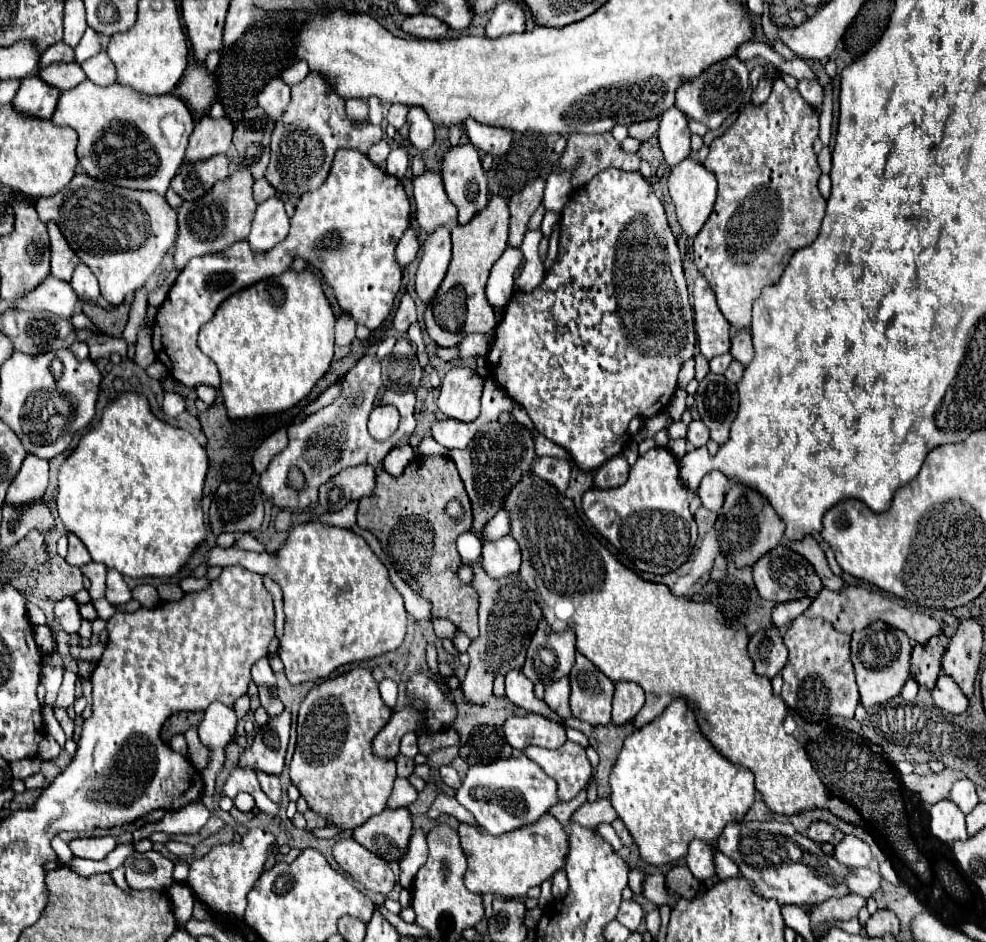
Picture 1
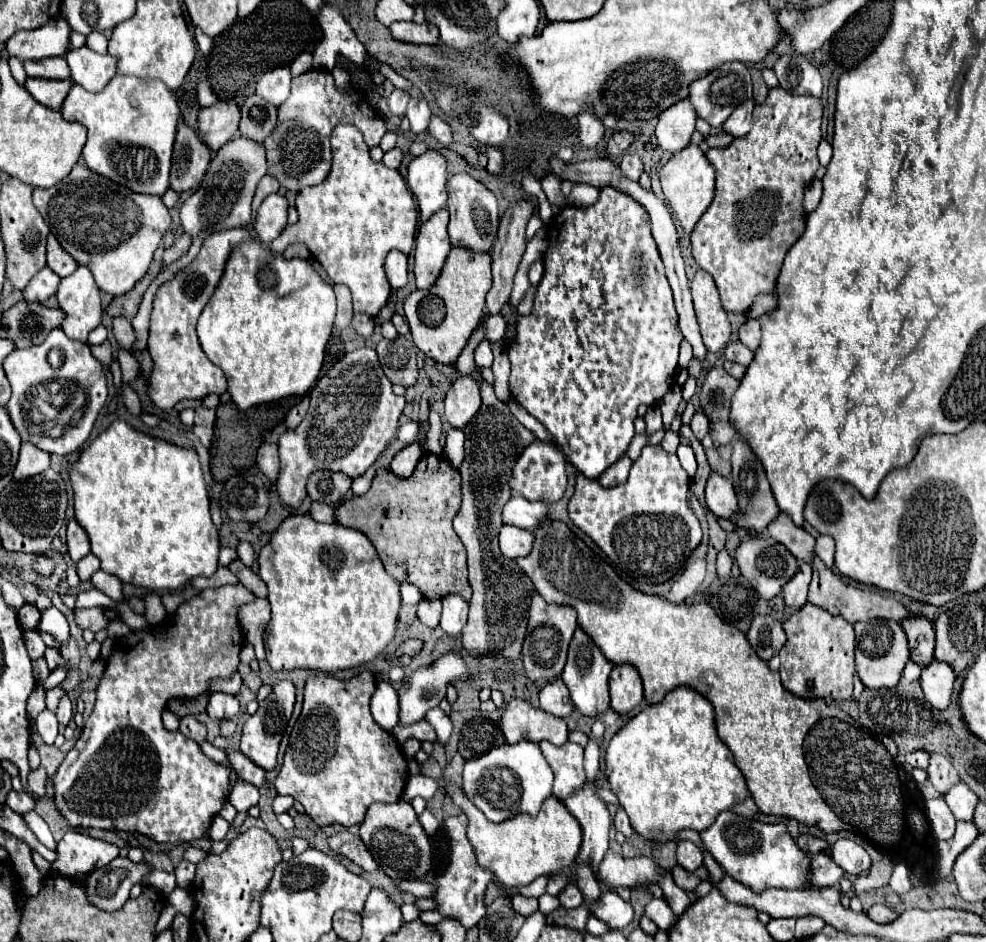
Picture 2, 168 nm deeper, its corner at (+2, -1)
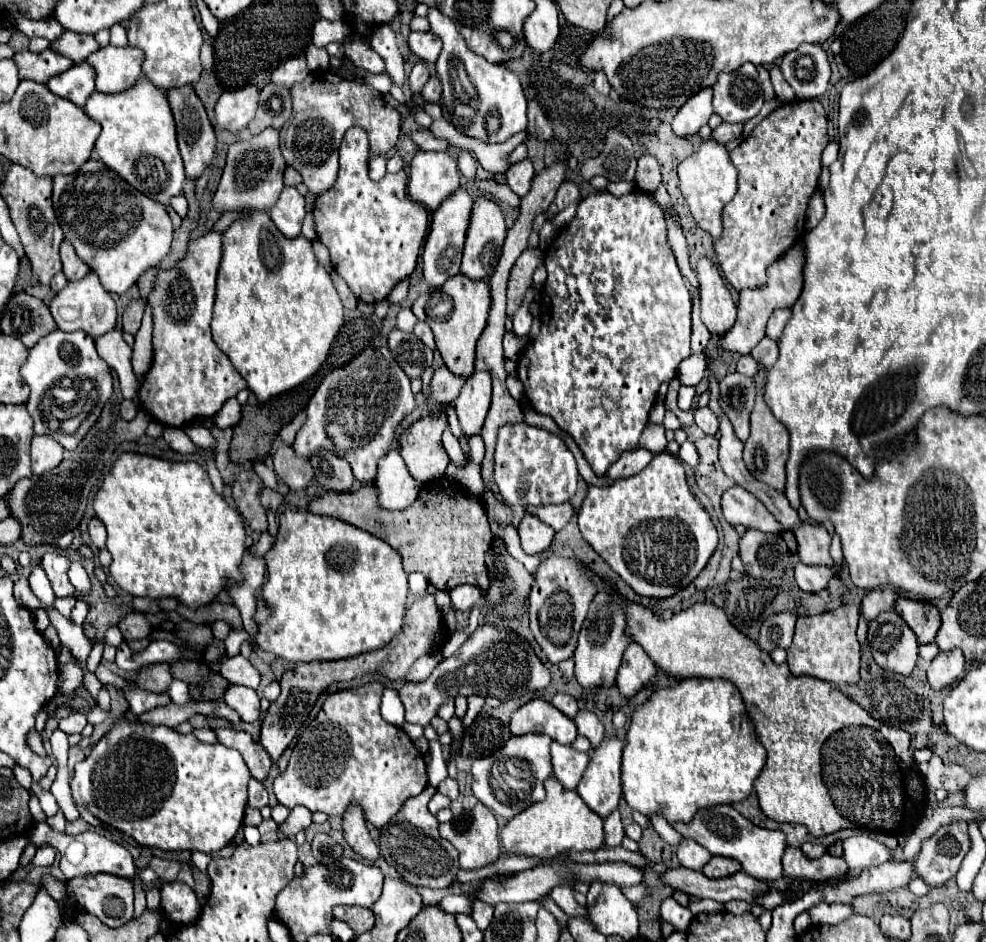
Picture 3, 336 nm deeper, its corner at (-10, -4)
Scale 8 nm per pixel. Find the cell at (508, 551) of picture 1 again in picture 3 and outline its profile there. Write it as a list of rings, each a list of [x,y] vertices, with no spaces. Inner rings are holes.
[[[525,514],[525,518],[521,520],[517,530],[519,530],[519,536],[521,536],[521,546],[527,554],[545,552],[551,546],[553,536],[555,536],[551,526],[547,526],[539,518],[533,518],[531,514]]]

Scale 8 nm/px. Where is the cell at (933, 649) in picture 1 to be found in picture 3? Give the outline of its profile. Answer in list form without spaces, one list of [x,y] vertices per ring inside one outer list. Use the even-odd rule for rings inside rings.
[[[897,598],[895,612],[909,624],[909,628],[917,634],[919,642],[927,644],[935,640],[935,634],[941,624],[941,616],[939,616],[939,610],[931,602]]]

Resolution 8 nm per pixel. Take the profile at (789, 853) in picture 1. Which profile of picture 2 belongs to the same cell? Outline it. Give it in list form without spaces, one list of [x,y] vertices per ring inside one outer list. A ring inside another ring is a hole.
[[[723,811],[715,823],[699,833],[715,861],[739,883],[751,887],[751,891],[765,891],[767,887],[783,889],[811,889],[811,855],[797,847],[797,841],[789,835],[785,823],[761,823],[745,819],[733,811]]]

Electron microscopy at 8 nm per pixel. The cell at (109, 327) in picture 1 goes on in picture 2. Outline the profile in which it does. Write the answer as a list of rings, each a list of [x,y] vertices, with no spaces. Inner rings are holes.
[[[153,263],[153,265],[149,267],[147,275],[145,275],[145,277],[143,277],[143,279],[141,279],[141,281],[139,281],[131,291],[129,291],[129,293],[125,293],[125,295],[121,295],[121,297],[115,297],[115,299],[111,301],[111,305],[105,309],[105,313],[107,313],[109,317],[123,315],[123,317],[127,317],[127,319],[133,319],[135,313],[137,313],[137,309],[139,309],[141,297],[143,297],[145,289],[149,287],[149,283],[157,277],[159,267],[161,267],[161,265]]]

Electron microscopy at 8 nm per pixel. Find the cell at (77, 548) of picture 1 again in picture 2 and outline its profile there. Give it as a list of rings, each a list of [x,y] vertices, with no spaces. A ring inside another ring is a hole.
[[[75,519],[67,523],[67,547],[69,547],[69,557],[73,563],[89,555],[89,537]]]

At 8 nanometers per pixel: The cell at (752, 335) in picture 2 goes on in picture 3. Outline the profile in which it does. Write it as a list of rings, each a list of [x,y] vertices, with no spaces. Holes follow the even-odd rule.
[[[781,308],[775,310],[767,322],[767,336],[773,340],[779,340],[779,336],[783,334],[783,328],[787,324],[787,320],[791,318],[791,308]]]

